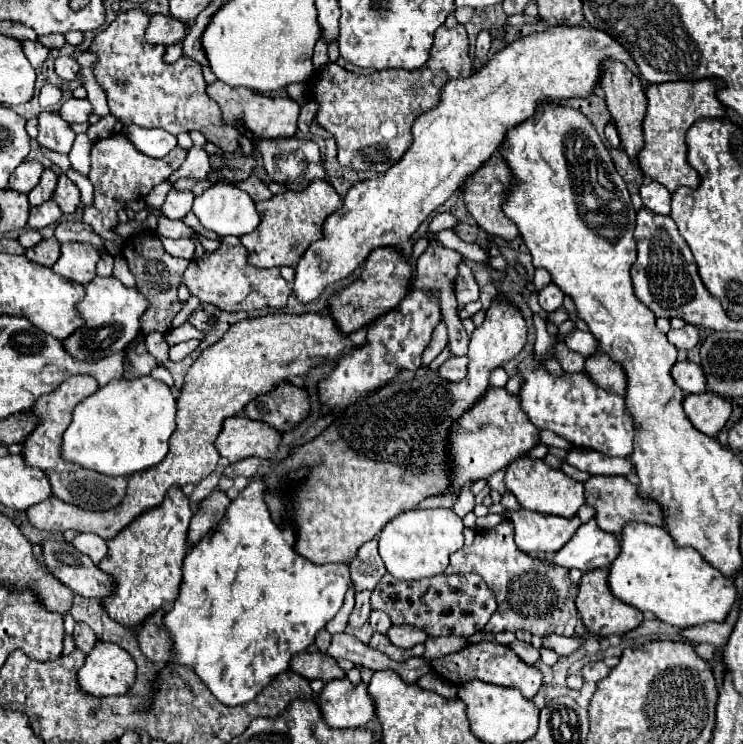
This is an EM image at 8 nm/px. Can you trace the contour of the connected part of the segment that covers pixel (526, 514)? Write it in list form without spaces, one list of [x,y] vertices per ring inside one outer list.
[[[502,504],[494,506],[494,512],[506,514],[516,530],[516,544],[522,552],[558,552],[582,524],[578,516],[562,518],[540,514],[532,510],[506,510]]]

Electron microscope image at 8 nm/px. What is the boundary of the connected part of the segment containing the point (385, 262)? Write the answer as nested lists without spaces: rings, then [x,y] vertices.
[[[378,248],[366,258],[360,276],[328,298],[328,310],[336,320],[340,332],[344,334],[356,332],[374,322],[376,316],[394,310],[396,304],[400,304],[400,300],[406,296],[410,280],[412,280],[412,266],[408,264],[408,260],[394,248]]]

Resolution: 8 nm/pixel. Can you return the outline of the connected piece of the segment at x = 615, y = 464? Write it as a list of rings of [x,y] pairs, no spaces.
[[[572,448],[566,456],[566,462],[576,466],[578,470],[586,470],[592,474],[606,474],[606,476],[614,476],[614,474],[626,476],[634,468],[628,458],[608,458],[602,456],[600,452],[582,450],[582,448]]]

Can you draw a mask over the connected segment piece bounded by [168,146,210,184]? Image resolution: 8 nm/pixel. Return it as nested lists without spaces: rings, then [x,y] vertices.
[[[192,146],[188,150],[186,160],[182,162],[182,166],[168,178],[170,184],[174,184],[178,178],[196,178],[196,180],[204,180],[210,174],[210,162],[208,162],[208,154],[202,148]]]

